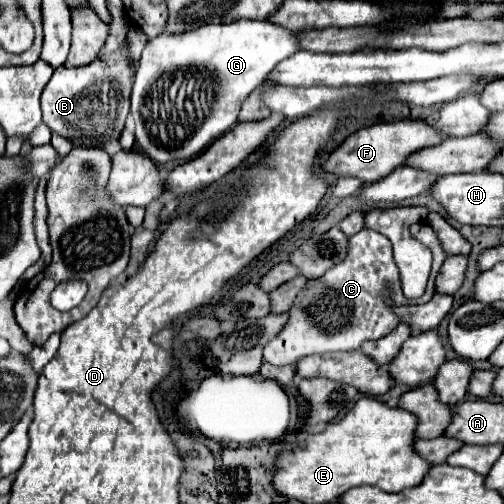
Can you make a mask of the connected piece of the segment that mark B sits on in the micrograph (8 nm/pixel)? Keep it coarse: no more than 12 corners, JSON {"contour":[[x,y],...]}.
{"contour":[[124,48],[54,72],[44,122],[74,144],[118,138],[134,66]]}

